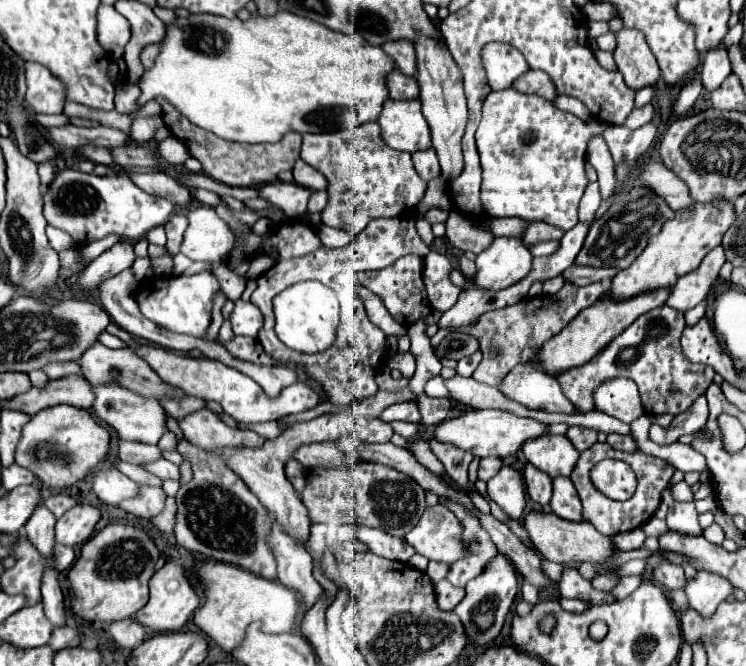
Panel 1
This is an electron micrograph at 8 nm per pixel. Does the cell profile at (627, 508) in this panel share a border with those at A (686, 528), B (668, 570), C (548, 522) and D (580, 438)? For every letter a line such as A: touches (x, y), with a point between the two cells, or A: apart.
A: touches (662, 493)
B: apart
C: touches (598, 529)
D: touches (588, 448)

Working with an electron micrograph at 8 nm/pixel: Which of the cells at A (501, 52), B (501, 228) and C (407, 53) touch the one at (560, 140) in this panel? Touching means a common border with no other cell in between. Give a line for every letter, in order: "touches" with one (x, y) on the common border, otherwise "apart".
A: touches (502, 89)
B: touches (509, 216)
C: apart

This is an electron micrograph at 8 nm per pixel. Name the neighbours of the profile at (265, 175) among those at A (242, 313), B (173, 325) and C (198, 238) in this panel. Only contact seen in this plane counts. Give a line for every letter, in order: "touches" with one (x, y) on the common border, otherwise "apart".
A: apart
B: apart
C: apart

